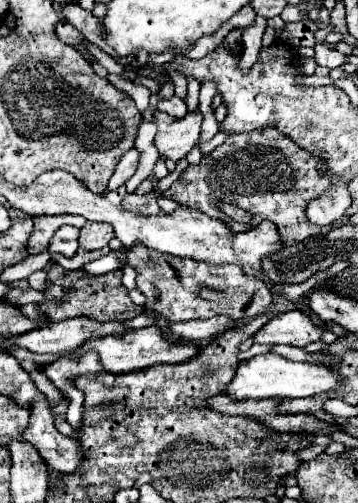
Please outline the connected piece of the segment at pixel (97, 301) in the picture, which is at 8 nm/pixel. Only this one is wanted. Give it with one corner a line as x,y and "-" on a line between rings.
54,265
48,271
48,285
56,283
66,291
66,299
64,303
54,303
54,301
44,301
40,303
42,311
48,315
50,321
62,321
62,319
70,319
70,317
92,317
92,319
100,319
100,321
124,321
124,319
132,319
136,315
140,315
144,311
144,307
138,307
130,301
128,297
128,289
122,285
122,271
110,271
106,275
100,277
90,277
86,273
78,271
66,271
60,265

